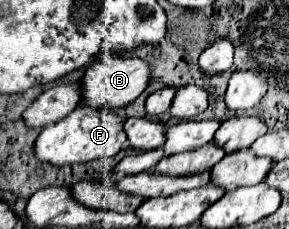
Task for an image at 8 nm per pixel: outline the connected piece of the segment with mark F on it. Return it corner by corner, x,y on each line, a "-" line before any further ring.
77,107
65,119
41,129
35,141
35,157
39,161
45,161
57,167
87,163
87,161
93,161
87,157
101,159
101,157
117,155
123,149
125,141
127,141
127,135
123,131
123,119
117,113
113,113
111,109
103,109
103,113
95,113
95,109

